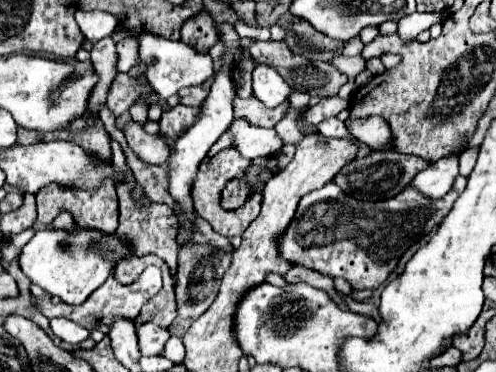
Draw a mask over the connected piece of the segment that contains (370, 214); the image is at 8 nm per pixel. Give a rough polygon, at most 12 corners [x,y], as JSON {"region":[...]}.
{"region":[[466,177],[418,211],[330,181],[302,197],[278,253],[378,289],[444,221]]}

